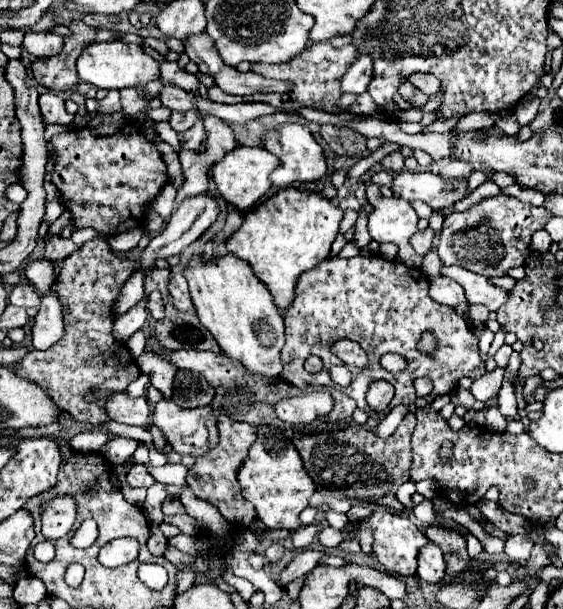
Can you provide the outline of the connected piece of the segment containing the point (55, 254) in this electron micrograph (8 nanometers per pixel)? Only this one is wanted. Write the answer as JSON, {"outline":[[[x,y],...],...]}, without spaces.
{"outline":[[[46,234],[44,236],[44,256],[52,262],[64,260],[66,256],[76,250],[76,244],[70,238],[62,238],[60,234]]]}

